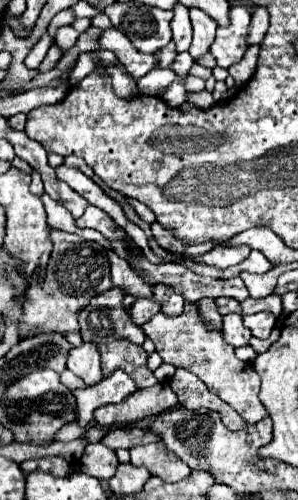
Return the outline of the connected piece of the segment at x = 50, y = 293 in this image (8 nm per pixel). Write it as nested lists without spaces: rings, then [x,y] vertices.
[[[50,229],[50,241],[54,243],[52,249],[52,261],[48,261],[44,281],[40,283],[38,289],[28,289],[26,301],[24,301],[24,315],[20,321],[20,333],[22,331],[54,331],[54,333],[70,333],[78,331],[78,311],[82,311],[92,295],[108,291],[112,287],[110,281],[110,267],[106,253],[102,245],[88,241],[88,245],[80,245],[82,239],[60,231],[60,229]]]

